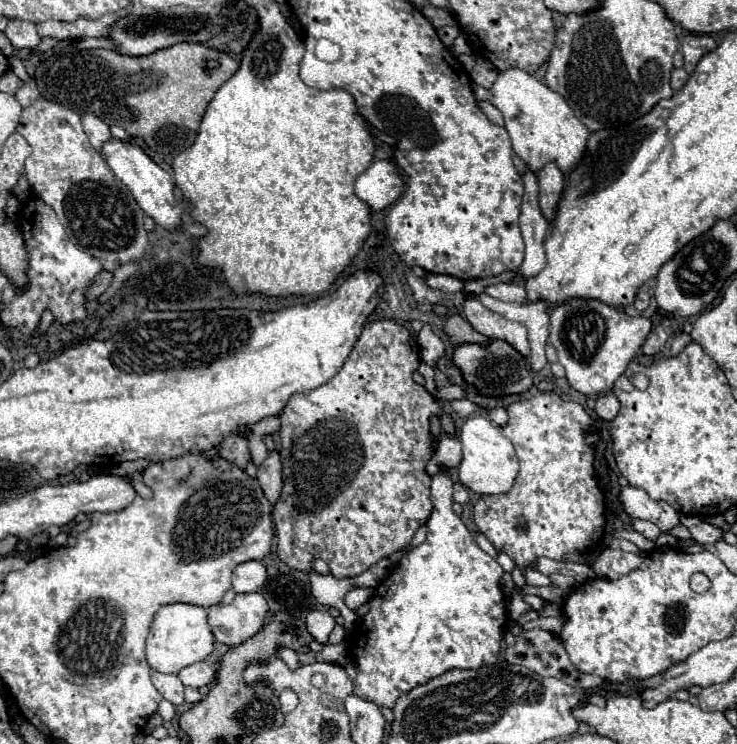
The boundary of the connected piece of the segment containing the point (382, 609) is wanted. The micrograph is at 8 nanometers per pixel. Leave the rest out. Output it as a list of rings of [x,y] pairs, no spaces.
[[[443,465],[439,467],[439,473],[431,479],[433,513],[427,521],[427,539],[413,547],[395,565],[395,569],[383,579],[387,583],[375,587],[371,609],[363,617],[361,627],[355,631],[351,651],[359,667],[359,675],[353,683],[353,693],[375,701],[379,707],[393,707],[403,693],[453,667],[479,669],[485,663],[495,663],[501,651],[501,639],[509,619],[505,595],[499,583],[503,569],[495,557],[481,551],[465,523],[453,513],[453,481],[449,477],[449,469]]]

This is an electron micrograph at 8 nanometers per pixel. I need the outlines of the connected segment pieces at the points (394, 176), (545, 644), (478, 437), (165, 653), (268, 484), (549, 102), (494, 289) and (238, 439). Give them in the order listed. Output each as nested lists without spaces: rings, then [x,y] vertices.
[[[377,159],[367,171],[355,181],[355,193],[359,199],[369,203],[373,211],[385,209],[395,203],[405,189],[405,177],[393,161]]]
[[[529,629],[529,631],[523,631],[519,637],[517,637],[517,643],[513,647],[507,647],[505,651],[505,657],[509,663],[513,665],[523,665],[527,667],[529,671],[541,675],[541,677],[555,677],[555,679],[561,679],[565,683],[569,683],[571,687],[579,687],[579,689],[585,689],[585,691],[591,691],[591,689],[597,689],[603,679],[597,677],[597,675],[587,675],[587,673],[579,673],[573,663],[569,661],[569,655],[561,643],[561,639],[549,631],[543,631],[543,629]]]
[[[481,415],[465,419],[459,431],[459,439],[463,445],[463,459],[457,467],[459,481],[479,495],[507,493],[513,487],[513,481],[519,471],[515,447],[511,445],[511,441],[487,417]]]
[[[169,603],[163,605],[153,619],[147,637],[147,661],[161,673],[179,673],[183,667],[189,667],[211,655],[213,647],[215,639],[207,623],[207,609],[189,603]]]
[[[271,451],[267,455],[267,459],[259,465],[257,469],[257,481],[265,491],[265,497],[275,503],[279,499],[283,481],[281,481],[281,459],[279,459],[279,451]]]
[[[507,69],[499,73],[491,89],[477,87],[475,97],[479,101],[489,99],[503,113],[505,129],[511,135],[513,147],[527,147],[523,159],[529,163],[531,171],[537,171],[549,161],[555,161],[567,177],[569,171],[573,171],[573,167],[581,163],[581,155],[585,155],[585,143],[589,139],[589,129],[575,117],[573,109],[559,93],[551,91],[533,75],[521,69]]]
[[[515,281],[515,283],[495,283],[495,285],[487,285],[485,291],[501,301],[515,301],[515,303],[523,303],[527,301],[527,293],[525,289]]]
[[[233,435],[233,437],[225,439],[225,441],[219,445],[219,453],[221,453],[221,457],[237,463],[241,469],[245,469],[247,461],[251,459],[249,447],[247,447],[247,439],[245,439],[243,435]]]

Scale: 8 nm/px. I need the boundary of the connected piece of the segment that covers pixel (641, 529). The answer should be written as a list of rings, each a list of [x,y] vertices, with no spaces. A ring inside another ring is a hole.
[[[635,519],[635,521],[633,521],[633,529],[635,529],[637,533],[641,533],[645,539],[651,539],[651,541],[655,541],[655,539],[659,537],[659,529],[657,529],[657,525],[651,523],[651,521]]]

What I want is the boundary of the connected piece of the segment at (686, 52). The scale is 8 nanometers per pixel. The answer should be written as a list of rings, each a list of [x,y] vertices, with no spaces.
[[[689,33],[683,37],[681,41],[681,53],[685,57],[685,71],[687,73],[693,73],[693,69],[697,67],[699,59],[713,51],[717,47],[715,39],[709,37],[709,35],[697,35],[697,33]]]

